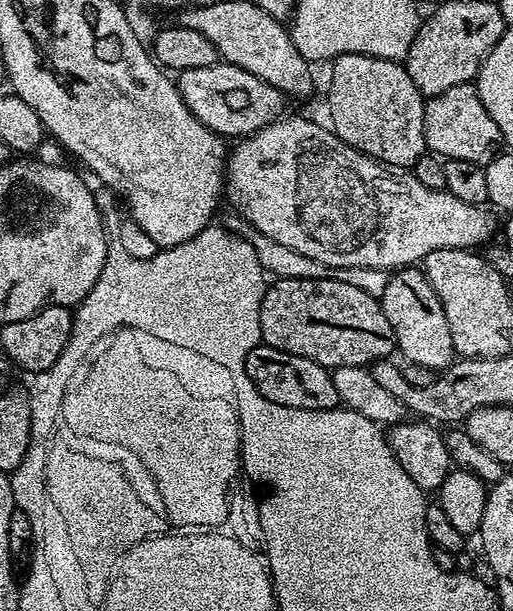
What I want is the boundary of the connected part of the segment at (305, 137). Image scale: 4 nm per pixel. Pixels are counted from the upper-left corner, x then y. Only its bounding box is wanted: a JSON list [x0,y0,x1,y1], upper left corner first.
[225,116,495,272]

